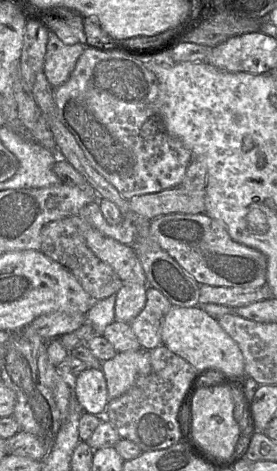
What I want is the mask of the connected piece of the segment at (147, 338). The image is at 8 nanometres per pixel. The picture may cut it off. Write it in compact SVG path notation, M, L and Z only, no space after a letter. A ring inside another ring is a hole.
M148 288L143 310L130 323L142 349L151 350L162 345L161 331L172 304L158 290Z

